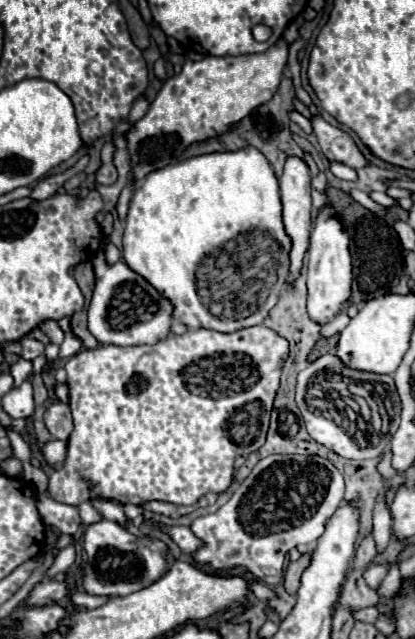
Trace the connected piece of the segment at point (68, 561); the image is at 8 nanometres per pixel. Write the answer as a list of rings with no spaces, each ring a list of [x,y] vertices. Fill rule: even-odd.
[[[69,545],[69,547],[65,547],[63,551],[59,551],[53,567],[47,571],[47,577],[53,577],[53,575],[57,575],[57,573],[65,573],[65,571],[75,563],[75,557],[77,557],[75,545]]]

